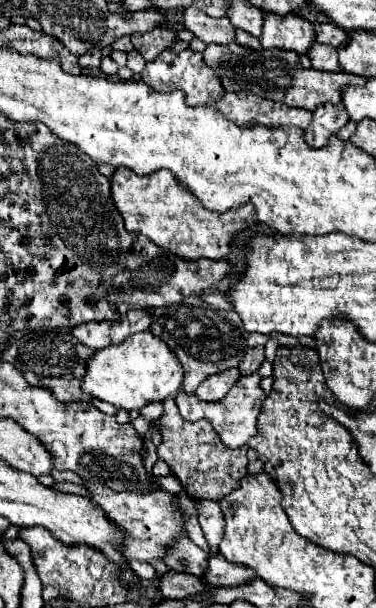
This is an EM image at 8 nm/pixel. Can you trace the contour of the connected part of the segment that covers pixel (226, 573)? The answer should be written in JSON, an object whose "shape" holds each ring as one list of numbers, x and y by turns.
{"shape":[[209,557,209,569,205,571,203,577,213,587,225,587,225,585,243,585,245,581,253,581,253,577,257,575,253,573,253,569,233,565,223,557]]}

